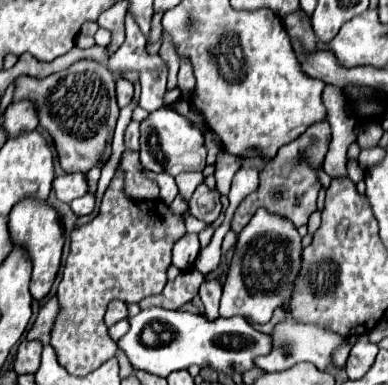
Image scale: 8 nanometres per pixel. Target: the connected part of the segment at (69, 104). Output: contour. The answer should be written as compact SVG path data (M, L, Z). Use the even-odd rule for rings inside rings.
M76 61L64 71L44 79L18 77L16 99L30 99L40 115L40 125L52 135L60 165L66 173L88 173L96 163L106 163L108 147L118 121L116 93L110 85L110 69L100 61Z

